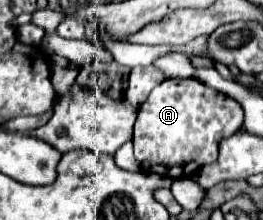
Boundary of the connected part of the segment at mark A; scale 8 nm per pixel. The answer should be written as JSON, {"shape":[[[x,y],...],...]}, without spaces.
{"shape":[[[170,78],[158,84],[148,100],[140,106],[133,129],[134,156],[144,172],[156,172],[168,178],[188,178],[204,164],[216,162],[218,142],[226,136],[232,136],[244,124],[244,114],[238,102],[228,96],[222,96],[218,90],[202,86],[196,78]]]}

